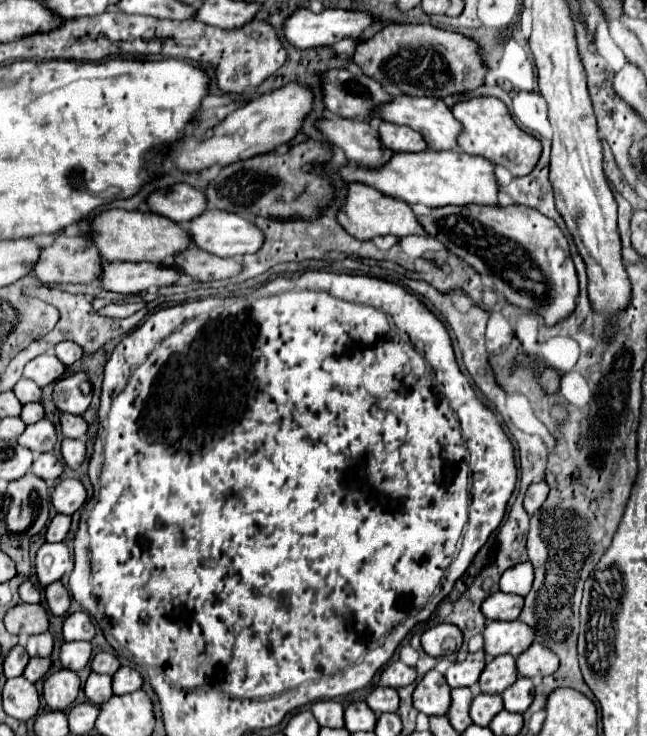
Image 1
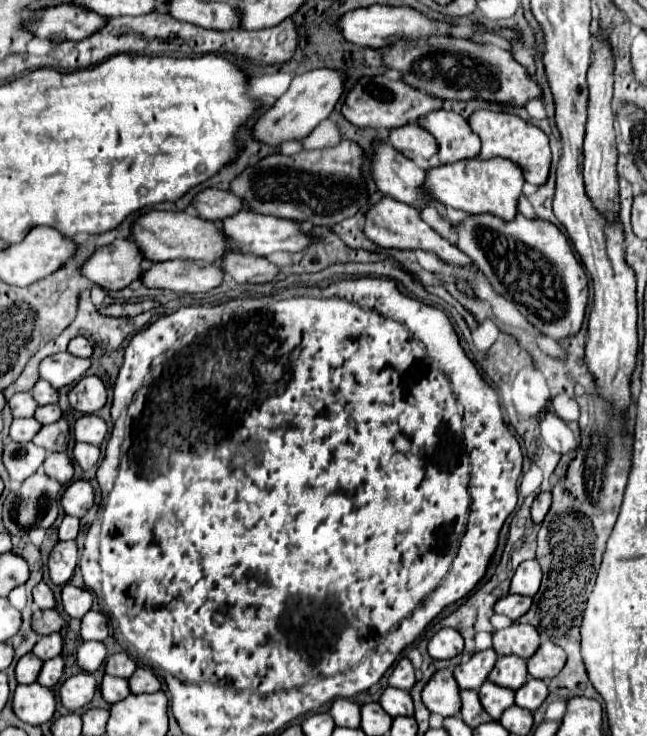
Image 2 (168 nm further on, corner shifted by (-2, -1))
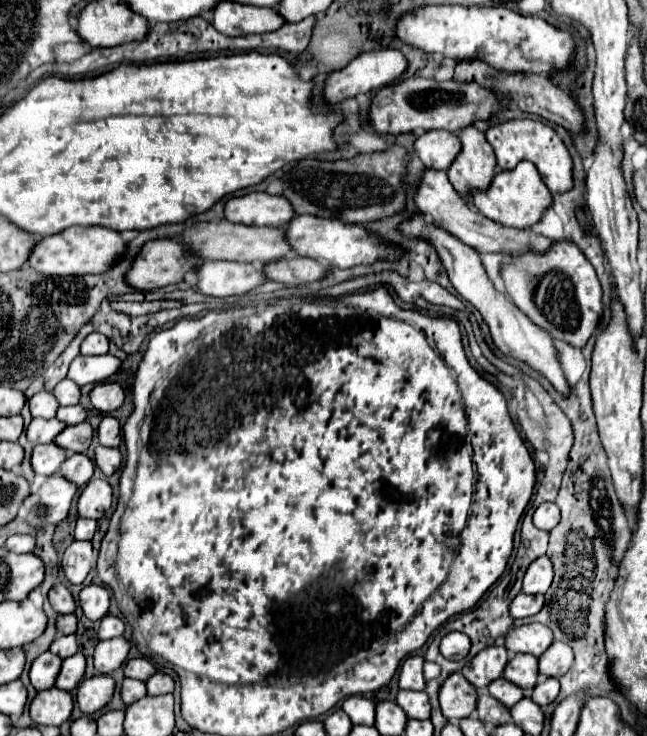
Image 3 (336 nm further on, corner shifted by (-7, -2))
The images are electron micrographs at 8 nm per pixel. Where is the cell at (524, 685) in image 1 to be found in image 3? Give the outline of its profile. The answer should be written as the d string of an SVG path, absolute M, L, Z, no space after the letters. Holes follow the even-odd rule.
M545 679L545 681L537 683L537 685L531 689L529 697L531 697L537 705L545 707L545 705L549 705L549 703L555 701L557 693L559 693L559 681L557 681L557 679Z

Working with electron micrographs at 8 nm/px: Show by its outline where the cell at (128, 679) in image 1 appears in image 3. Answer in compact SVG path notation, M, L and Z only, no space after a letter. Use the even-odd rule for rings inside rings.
M157 671L145 681L145 685L147 685L147 695L163 695L163 693L173 693L175 683L167 673Z

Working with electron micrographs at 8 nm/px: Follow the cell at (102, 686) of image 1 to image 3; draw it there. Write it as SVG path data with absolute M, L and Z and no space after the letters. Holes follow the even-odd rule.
M125 679L123 685L121 685L121 699L125 705L131 705L135 703L137 699L145 697L145 683L143 681L137 681L137 679Z

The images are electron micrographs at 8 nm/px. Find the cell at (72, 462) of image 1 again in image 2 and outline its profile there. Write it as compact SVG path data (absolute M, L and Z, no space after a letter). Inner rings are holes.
M76 442L76 446L74 446L74 458L76 458L76 462L80 464L82 470L90 470L100 460L100 448L94 446L94 444Z

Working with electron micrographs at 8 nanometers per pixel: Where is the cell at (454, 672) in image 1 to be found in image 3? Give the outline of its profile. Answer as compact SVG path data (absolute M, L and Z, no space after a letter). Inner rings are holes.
M491 645L483 651L479 651L463 669L463 677L477 689L487 687L491 681L503 675L503 667L507 665L507 649Z

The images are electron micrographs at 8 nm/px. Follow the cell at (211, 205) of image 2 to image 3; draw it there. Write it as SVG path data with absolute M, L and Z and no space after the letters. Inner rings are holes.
M247 193L243 197L231 197L225 203L225 219L243 225L283 225L293 217L291 205L279 195Z

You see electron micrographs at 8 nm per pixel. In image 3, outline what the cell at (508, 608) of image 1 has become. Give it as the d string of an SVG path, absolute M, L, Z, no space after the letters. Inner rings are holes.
M519 593L513 601L511 601L511 607L509 607L509 615L513 619L525 619L525 617L531 617L535 613L541 611L545 603L545 597L543 595L525 595L525 593Z

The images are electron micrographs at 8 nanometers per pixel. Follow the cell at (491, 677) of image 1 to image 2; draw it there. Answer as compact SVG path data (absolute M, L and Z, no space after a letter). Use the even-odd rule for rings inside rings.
M498 658L494 670L488 676L490 682L498 684L498 686L506 686L512 690L518 690L526 680L528 680L528 668L526 668L526 660L524 658Z

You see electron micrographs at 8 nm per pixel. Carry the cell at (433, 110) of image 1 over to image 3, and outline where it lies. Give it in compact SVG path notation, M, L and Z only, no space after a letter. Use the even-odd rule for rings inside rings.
M473 125L459 129L457 137L461 141L461 151L447 169L447 175L455 191L467 195L467 189L483 189L491 183L491 175L495 175L497 163L493 147L487 143L485 135Z

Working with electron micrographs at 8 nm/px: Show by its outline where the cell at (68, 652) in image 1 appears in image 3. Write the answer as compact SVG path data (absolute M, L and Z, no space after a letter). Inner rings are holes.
M123 637L111 641L99 641L93 653L93 665L99 673L111 673L123 665L129 653L129 643Z

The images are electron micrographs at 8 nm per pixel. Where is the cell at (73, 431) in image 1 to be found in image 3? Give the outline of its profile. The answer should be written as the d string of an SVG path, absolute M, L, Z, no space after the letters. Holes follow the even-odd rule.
M105 415L97 427L97 439L105 447L119 447L119 443L121 443L119 421L111 415Z

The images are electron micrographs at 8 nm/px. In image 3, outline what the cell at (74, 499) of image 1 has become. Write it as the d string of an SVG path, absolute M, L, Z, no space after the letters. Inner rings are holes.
M91 479L77 499L77 513L79 517L87 519L101 519L105 511L111 507L113 491L105 479Z

